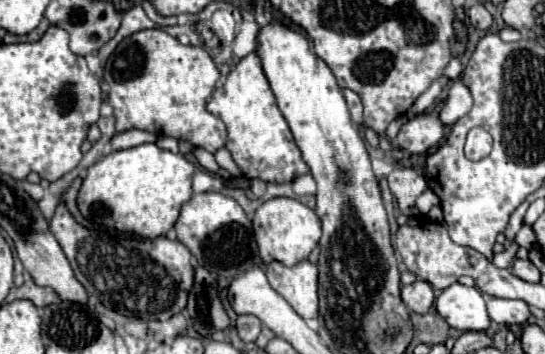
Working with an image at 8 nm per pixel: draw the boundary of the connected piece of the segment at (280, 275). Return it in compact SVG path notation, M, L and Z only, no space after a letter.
M304 259L294 267L286 267L280 261L272 261L266 267L266 277L300 317L319 316L318 267L314 263Z

